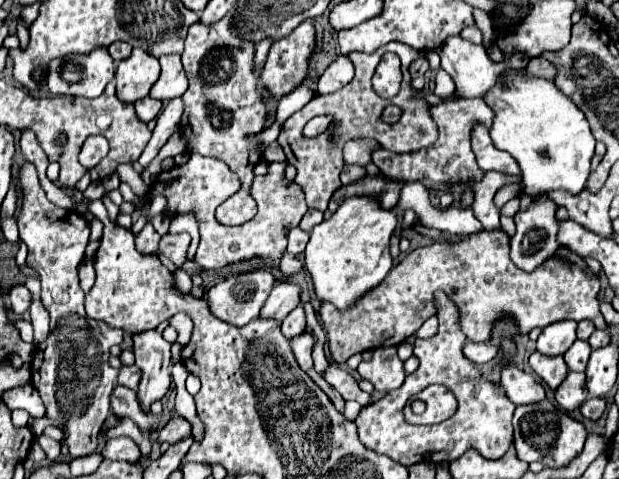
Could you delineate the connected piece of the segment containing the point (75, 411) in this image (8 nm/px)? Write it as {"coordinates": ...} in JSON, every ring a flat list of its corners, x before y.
{"coordinates":[[25,163,19,171,19,181,23,183,23,207,17,217,19,233,29,247,27,265,39,273,41,301,51,315,51,333,45,343,35,349,31,381,47,407,47,417,63,421,67,433,77,437,77,441,63,441,69,447,71,457,83,457,97,451,99,431,111,413,109,397,117,385,119,371,109,365,109,357,111,347,121,345,123,329,113,329,103,321,91,319,83,307,79,265,91,235,89,221,75,211,57,209,45,197,35,165]]}

